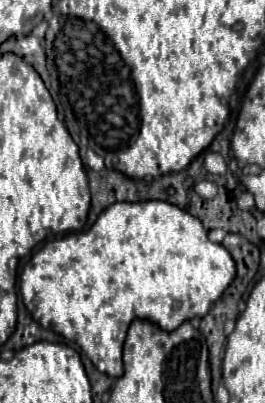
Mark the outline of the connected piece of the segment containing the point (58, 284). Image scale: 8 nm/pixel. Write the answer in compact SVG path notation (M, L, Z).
M140 200L140 202L116 202L112 206L108 206L100 216L98 220L86 230L86 232L70 232L62 238L56 238L56 240L50 240L46 242L22 268L22 274L20 274L20 294L22 294L22 300L28 308L28 312L32 314L32 318L36 322L40 322L44 328L48 330L54 330L58 334L62 334L64 338L76 342L82 352L92 360L92 364L104 372L104 374L110 374L114 378L122 376L122 344L124 344L124 338L126 338L126 330L130 326L130 322L134 318L144 318L144 320L150 320L154 324L158 324L160 328L164 330L174 330L178 328L184 320L192 320L192 318L202 318L204 314L208 314L210 310L210 304L216 302L224 290L228 288L228 282L232 282L232 274L236 274L236 266L232 262L232 256L228 254L228 250L224 250L222 244L216 244L216 242L210 242L208 236L206 236L206 228L202 226L202 222L198 218L194 218L192 214L188 214L186 210L180 210L178 206L174 204L168 204L168 202L162 202L162 200Z

